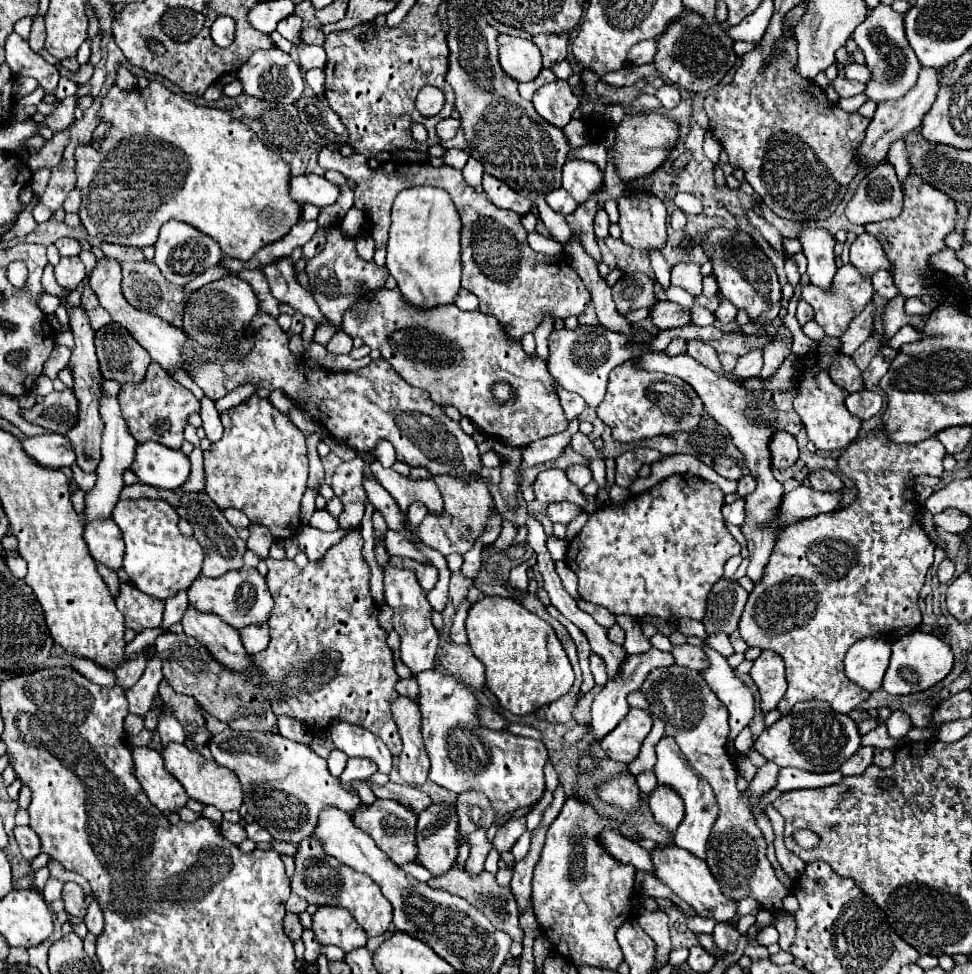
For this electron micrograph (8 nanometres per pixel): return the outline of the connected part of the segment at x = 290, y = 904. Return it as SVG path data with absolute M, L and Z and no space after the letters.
M291 893L289 899L286 902L286 911L295 914L305 912L307 907L308 907L307 901L295 895L294 893Z

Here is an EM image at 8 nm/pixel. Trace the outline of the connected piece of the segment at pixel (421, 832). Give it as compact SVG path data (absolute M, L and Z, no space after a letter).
M433 803L419 815L417 845L417 863L427 867L433 875L443 875L451 869L459 847L459 817L453 805Z

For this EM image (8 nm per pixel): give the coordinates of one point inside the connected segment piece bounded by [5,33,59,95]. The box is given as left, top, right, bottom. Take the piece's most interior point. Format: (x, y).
(24, 62)

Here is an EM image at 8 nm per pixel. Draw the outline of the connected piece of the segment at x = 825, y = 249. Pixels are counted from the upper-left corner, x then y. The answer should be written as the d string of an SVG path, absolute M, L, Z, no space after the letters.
M801 229L799 237L803 245L803 255L809 261L807 275L811 285L819 289L831 289L837 265L835 265L835 237L831 237L825 229Z

